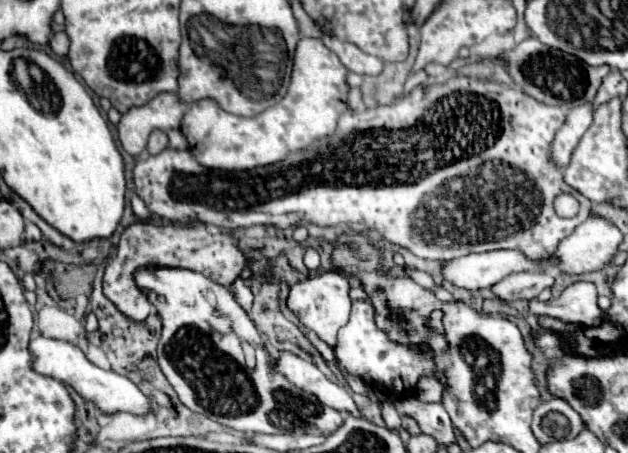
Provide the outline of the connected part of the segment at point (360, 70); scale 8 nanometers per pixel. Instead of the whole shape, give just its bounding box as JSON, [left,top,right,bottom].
[322,34,384,76]

